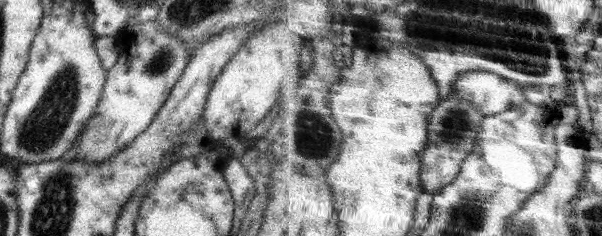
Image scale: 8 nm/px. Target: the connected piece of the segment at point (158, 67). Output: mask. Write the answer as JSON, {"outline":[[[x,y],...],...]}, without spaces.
{"outline":[[[156,20],[122,29],[116,36],[116,41],[120,55],[114,67],[107,72],[102,95],[92,119],[80,132],[76,143],[72,146],[72,151],[69,152],[75,160],[83,161],[91,166],[101,164],[112,155],[118,155],[118,151],[130,147],[130,143],[136,141],[137,135],[149,127],[172,88],[181,79],[186,64],[191,58],[190,51],[184,47],[184,43],[180,43],[178,37],[164,35],[164,30],[160,30]]]}

